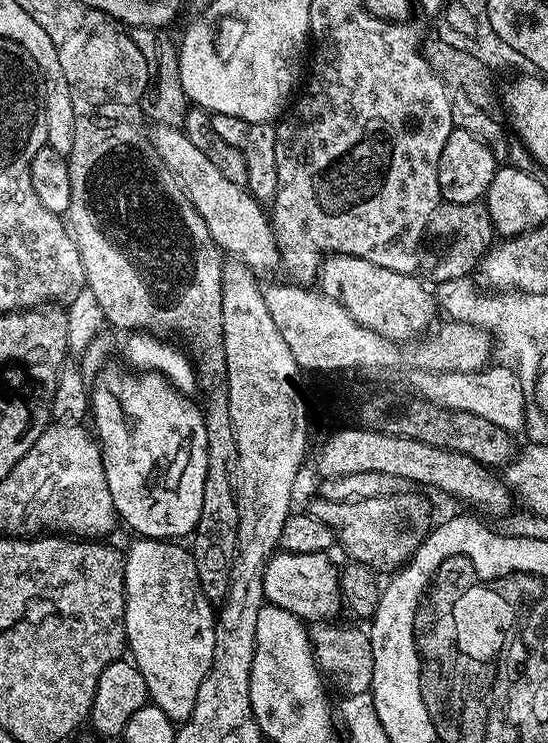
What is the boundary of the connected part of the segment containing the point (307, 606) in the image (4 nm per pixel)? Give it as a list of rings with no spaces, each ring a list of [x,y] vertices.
[[[278,550],[269,557],[263,572],[263,592],[267,603],[286,609],[305,623],[323,623],[335,619],[344,606],[340,591],[339,567],[334,566],[325,552],[285,552]]]

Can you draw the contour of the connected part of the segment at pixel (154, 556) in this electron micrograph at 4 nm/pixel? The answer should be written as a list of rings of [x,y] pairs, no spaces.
[[[147,538],[133,539],[133,544],[129,546],[128,552],[123,553],[124,557],[124,625],[126,626],[126,645],[130,653],[130,659],[136,665],[136,669],[142,674],[142,678],[148,687],[148,695],[151,703],[161,708],[173,722],[183,722],[192,717],[194,702],[198,698],[198,686],[202,686],[202,678],[206,678],[206,670],[210,670],[210,662],[214,658],[214,630],[216,629],[216,616],[214,615],[213,601],[206,598],[202,586],[198,582],[198,570],[192,557],[191,551],[184,548],[183,543],[170,540],[149,540]]]

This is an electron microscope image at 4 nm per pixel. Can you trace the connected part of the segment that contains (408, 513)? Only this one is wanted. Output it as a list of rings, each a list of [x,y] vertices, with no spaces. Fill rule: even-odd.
[[[407,490],[386,496],[386,502],[372,502],[372,498],[334,502],[327,508],[326,516],[327,525],[332,528],[335,539],[344,547],[348,558],[385,574],[411,558],[430,531],[427,502],[418,493]]]

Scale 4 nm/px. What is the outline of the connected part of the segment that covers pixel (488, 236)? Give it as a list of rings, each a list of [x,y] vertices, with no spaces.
[[[441,202],[430,214],[430,222],[424,231],[420,268],[435,282],[458,280],[465,277],[468,271],[475,269],[480,257],[492,247],[494,229],[484,202],[466,202],[449,204]]]

